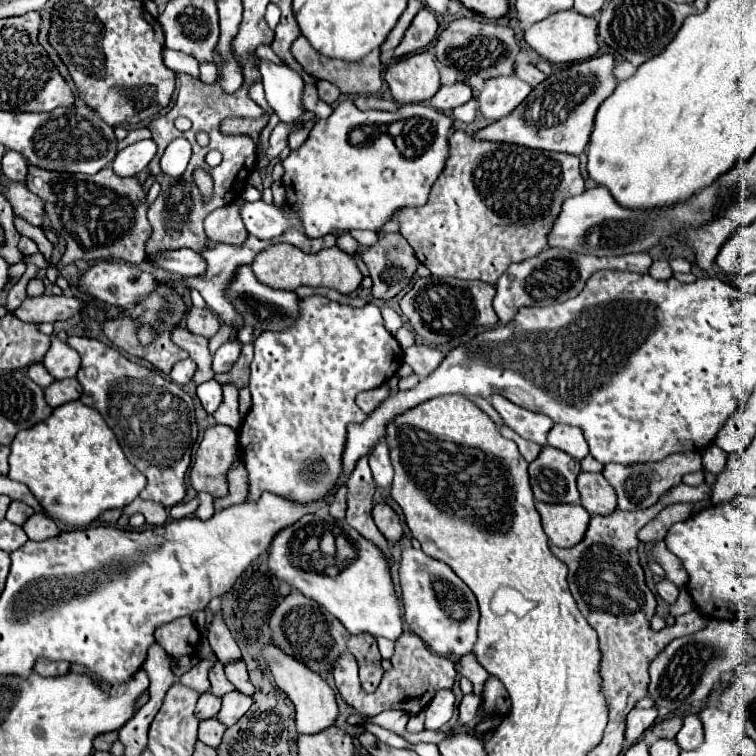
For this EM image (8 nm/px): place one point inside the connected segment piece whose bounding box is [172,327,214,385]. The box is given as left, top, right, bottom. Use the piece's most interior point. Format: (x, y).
(197, 346)

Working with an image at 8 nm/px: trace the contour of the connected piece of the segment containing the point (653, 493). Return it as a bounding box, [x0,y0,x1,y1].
[602,451,702,511]

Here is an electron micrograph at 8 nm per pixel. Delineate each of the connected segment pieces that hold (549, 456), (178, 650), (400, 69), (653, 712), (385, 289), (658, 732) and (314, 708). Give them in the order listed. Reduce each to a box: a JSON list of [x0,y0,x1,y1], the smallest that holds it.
[[528,447,580,503],[156,617,200,659],[384,51,440,103],[626,709,658,745],[362,233,420,301],[652,717,682,739],[262,641,338,733]]

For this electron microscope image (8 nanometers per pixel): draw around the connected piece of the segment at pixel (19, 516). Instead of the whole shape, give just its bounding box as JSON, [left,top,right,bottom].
[6,501,34,525]

